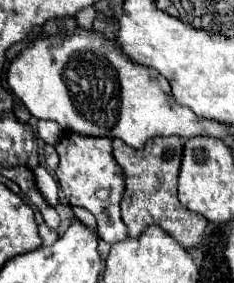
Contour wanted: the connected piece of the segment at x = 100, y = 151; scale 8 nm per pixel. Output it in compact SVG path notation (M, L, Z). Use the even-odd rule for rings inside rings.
M65 133L55 145L59 153L59 165L55 169L59 185L71 205L85 207L97 219L99 237L113 245L127 237L125 223L121 221L121 199L125 195L125 173L113 157L111 139L83 137L75 133Z

